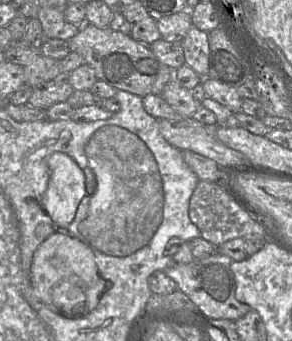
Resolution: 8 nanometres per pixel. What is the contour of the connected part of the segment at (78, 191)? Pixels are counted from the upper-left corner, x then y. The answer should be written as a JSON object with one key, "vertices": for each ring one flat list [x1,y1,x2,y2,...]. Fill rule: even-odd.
{"vertices":[[55,152,47,160,49,181,43,195,43,205,59,225,69,225,86,195,82,168,66,153]]}

